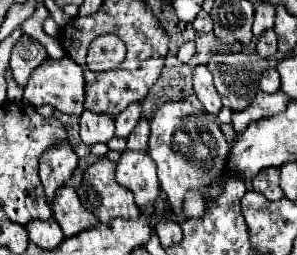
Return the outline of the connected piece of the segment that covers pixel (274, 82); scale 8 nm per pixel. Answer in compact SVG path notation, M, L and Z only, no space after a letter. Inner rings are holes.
M275 68L265 70L265 74L263 74L263 76L261 76L261 80L259 80L259 88L261 88L263 92L269 92L269 94L273 94L273 92L277 92L277 90L281 88L279 74L277 74L277 70L275 70Z

